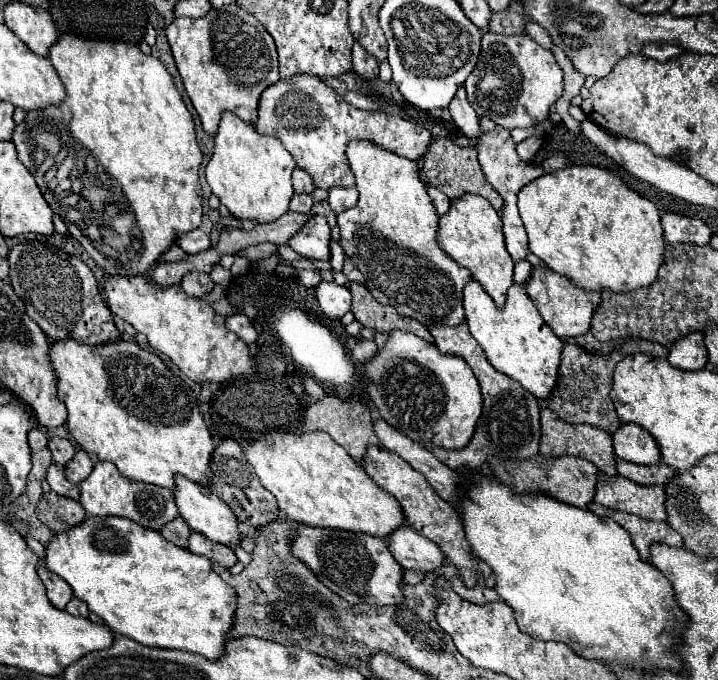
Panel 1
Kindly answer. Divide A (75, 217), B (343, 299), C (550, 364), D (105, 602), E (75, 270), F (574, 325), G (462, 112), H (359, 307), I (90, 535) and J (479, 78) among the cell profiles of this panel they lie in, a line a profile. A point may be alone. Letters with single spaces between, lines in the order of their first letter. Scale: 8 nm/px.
A
B
C
D I
E
F
G
H
J

